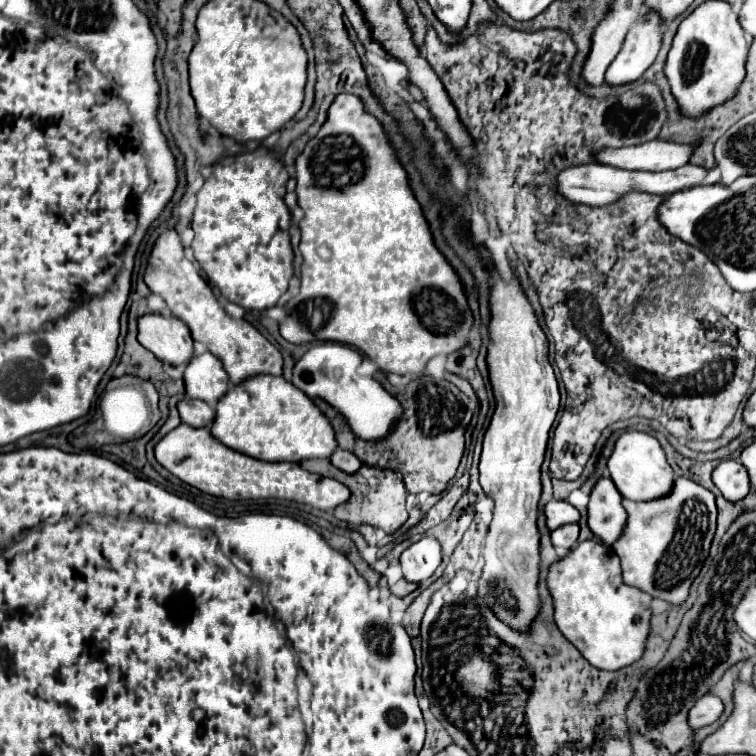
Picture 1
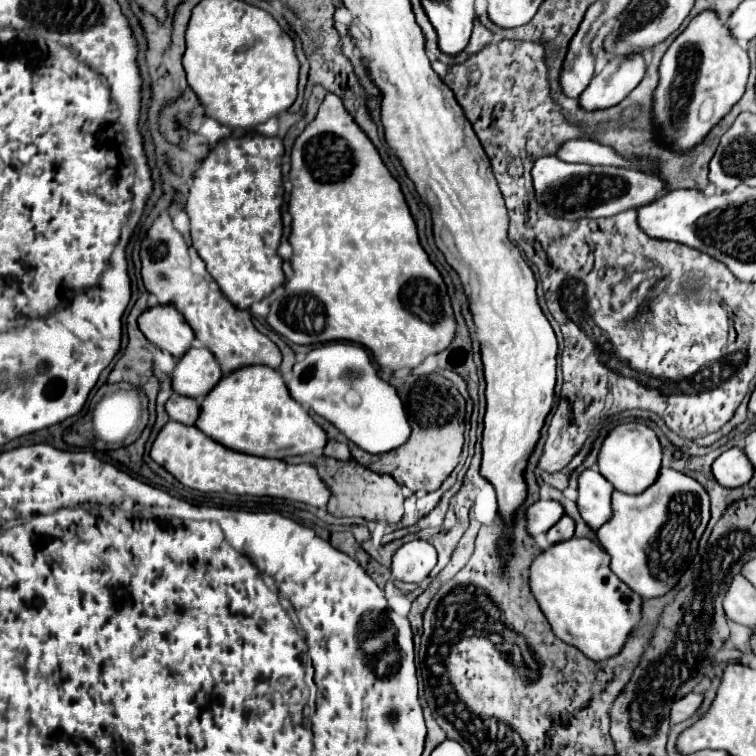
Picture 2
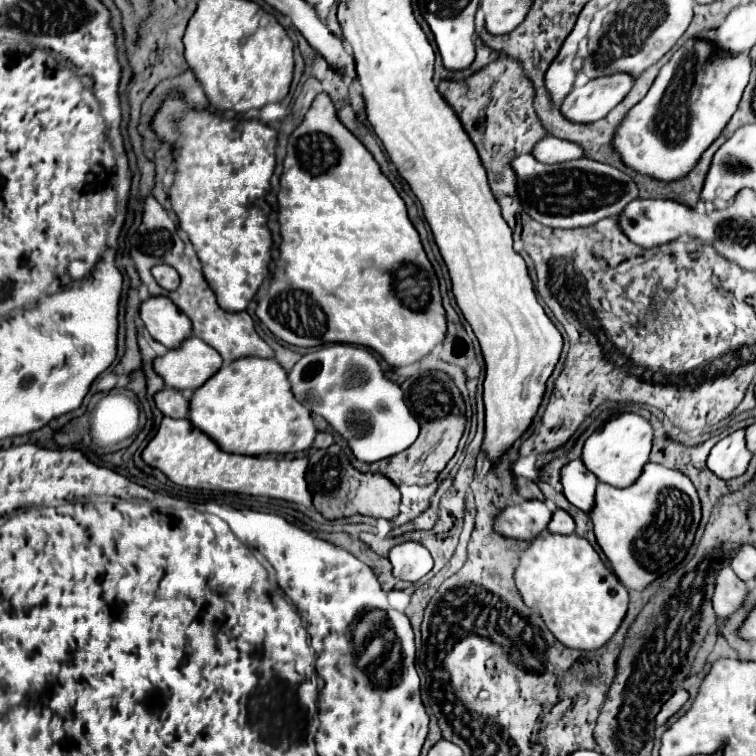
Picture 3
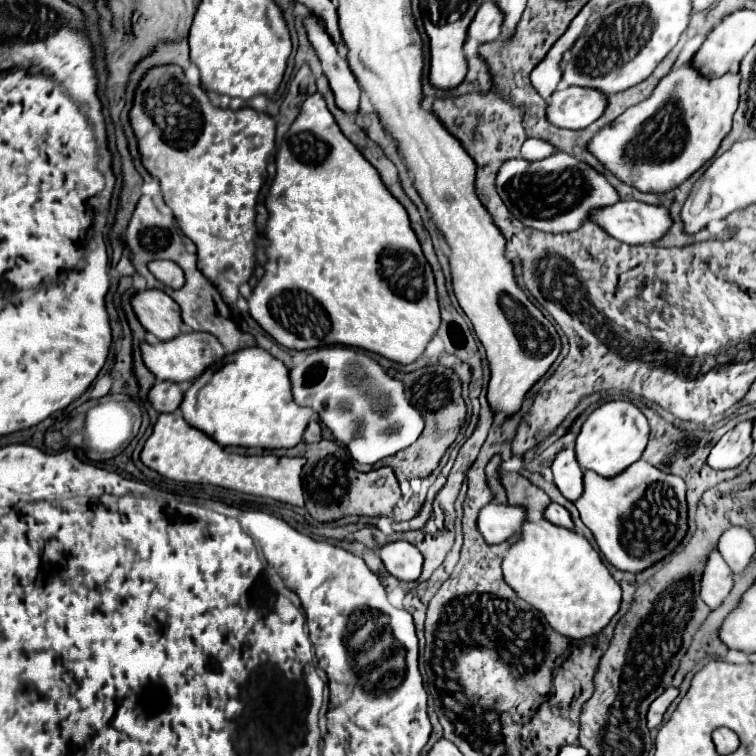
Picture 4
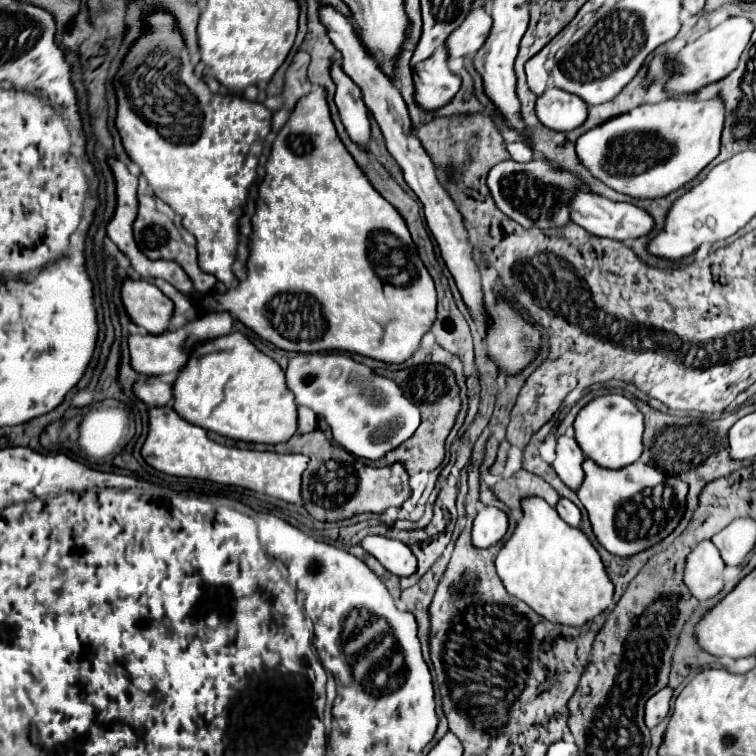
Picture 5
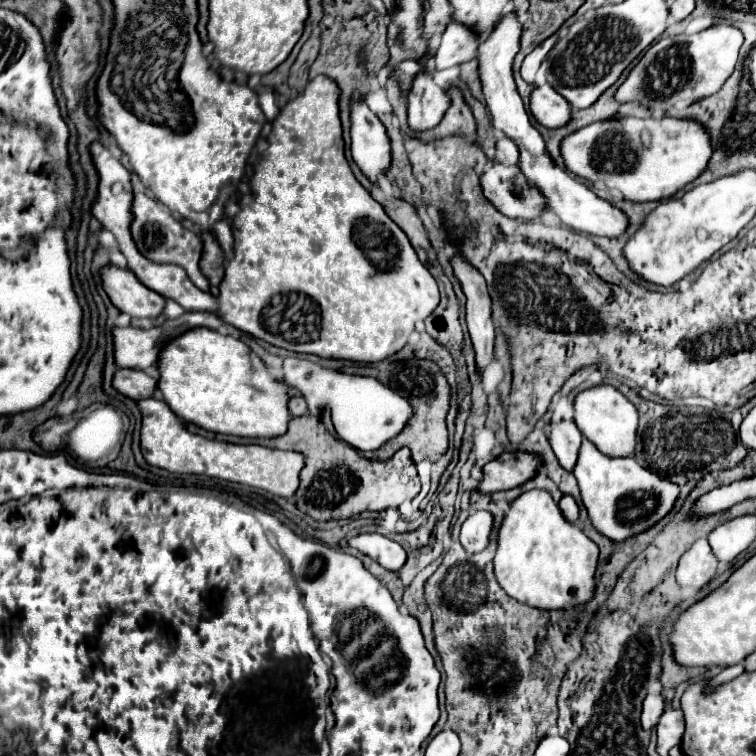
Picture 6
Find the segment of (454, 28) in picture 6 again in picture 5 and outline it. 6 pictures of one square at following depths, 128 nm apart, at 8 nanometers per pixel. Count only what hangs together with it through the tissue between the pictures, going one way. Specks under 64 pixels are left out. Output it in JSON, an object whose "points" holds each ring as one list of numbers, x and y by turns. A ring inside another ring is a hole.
{"points":[[476,6,462,22,462,26,456,32,452,32,448,40,450,58,476,54,484,46,490,28,492,28,490,14,486,12,484,6]]}

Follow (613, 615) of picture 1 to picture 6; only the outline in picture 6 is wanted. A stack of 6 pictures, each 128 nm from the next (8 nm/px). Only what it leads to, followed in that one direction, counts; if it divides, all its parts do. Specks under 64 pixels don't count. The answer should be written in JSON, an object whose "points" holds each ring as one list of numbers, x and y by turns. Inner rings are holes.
{"points":[[546,490,520,494,498,532,494,574,504,592,532,608,566,610,586,606,596,594,598,546,574,524,566,522]]}

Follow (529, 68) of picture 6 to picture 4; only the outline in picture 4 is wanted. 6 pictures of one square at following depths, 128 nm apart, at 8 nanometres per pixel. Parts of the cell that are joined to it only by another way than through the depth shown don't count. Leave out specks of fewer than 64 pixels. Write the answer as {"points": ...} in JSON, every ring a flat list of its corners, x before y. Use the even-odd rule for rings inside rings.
{"points":[[548,52,548,56,532,70,530,78,532,78,532,86,536,88,536,92,546,100,552,96,552,92,558,88,560,80,562,80,562,68,560,68,560,60,562,60,564,52]]}

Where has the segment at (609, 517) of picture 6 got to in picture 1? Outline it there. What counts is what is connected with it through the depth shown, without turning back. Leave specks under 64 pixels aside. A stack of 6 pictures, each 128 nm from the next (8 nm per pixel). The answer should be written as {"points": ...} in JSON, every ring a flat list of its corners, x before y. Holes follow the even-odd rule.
{"points":[[676,478,674,490,670,496,652,500,652,502,632,502,624,500,624,508,628,512,628,524,622,538,612,546,622,562,622,576,628,586,636,586,654,598,662,598,670,604,686,602,690,588,708,558,714,534,716,534,716,496,704,486,696,484,688,478]]}

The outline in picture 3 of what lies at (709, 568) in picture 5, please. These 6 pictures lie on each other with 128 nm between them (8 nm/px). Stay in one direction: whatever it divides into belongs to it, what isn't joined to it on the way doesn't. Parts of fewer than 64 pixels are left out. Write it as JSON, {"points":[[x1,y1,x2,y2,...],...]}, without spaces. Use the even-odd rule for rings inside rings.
{"points":[[732,568,720,570,720,574,716,578,716,590,714,590,714,596,712,596,716,616,718,618,732,616,734,612,738,612,742,608,742,604,746,602,746,596,748,596,748,588,732,572]]}

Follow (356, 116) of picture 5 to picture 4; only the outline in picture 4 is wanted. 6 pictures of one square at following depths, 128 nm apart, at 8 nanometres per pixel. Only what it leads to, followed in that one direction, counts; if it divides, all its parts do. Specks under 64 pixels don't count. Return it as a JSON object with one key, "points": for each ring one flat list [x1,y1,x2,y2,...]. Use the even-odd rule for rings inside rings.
{"points":[[306,14,302,24,306,28,312,48,316,50,316,54,322,62,322,70,324,70,326,78,330,80,330,88,336,96,338,108,342,108,348,114,354,114,358,110,360,88,358,88,358,82,356,82,346,58,340,56,336,42,332,38,328,38,328,32,324,32,324,28,320,28,320,20,316,20,312,14]]}

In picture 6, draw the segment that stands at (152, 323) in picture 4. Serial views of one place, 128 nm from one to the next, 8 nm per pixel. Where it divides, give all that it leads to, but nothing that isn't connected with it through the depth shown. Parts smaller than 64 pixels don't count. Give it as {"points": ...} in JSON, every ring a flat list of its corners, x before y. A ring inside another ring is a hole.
{"points":[[106,266,102,270,102,280,106,294,110,296,112,304,120,308,120,312,138,320,156,320,162,316,166,298,146,288,130,270]]}

